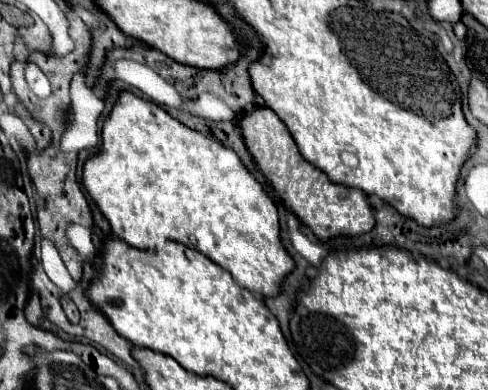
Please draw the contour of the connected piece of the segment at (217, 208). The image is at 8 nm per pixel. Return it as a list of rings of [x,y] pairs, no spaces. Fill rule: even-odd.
[[[120,91],[118,97],[116,97],[116,103],[110,111],[110,115],[106,117],[104,121],[104,127],[102,127],[102,145],[98,149],[98,153],[94,153],[92,157],[86,159],[84,163],[84,171],[82,171],[82,185],[84,189],[88,191],[88,195],[94,199],[94,203],[98,205],[98,209],[104,213],[104,217],[108,219],[110,227],[112,227],[112,233],[114,237],[120,237],[122,241],[126,241],[128,245],[132,247],[138,247],[138,249],[148,249],[152,239],[172,239],[172,241],[178,241],[190,249],[196,249],[200,251],[202,255],[206,255],[208,259],[212,259],[214,263],[218,263],[222,269],[226,269],[234,281],[252,291],[252,293],[258,293],[258,295],[276,295],[280,291],[280,283],[282,279],[286,277],[286,273],[292,271],[294,267],[294,261],[290,259],[290,255],[286,253],[282,241],[280,241],[280,219],[278,219],[278,209],[276,205],[272,203],[272,199],[264,193],[262,185],[250,175],[250,171],[242,165],[242,161],[238,159],[238,155],[220,145],[218,141],[214,139],[208,139],[206,135],[202,135],[200,131],[196,129],[190,129],[186,127],[184,123],[180,123],[178,119],[174,119],[164,107],[152,103],[152,101],[144,101],[140,97],[136,97],[134,93],[130,91]]]

